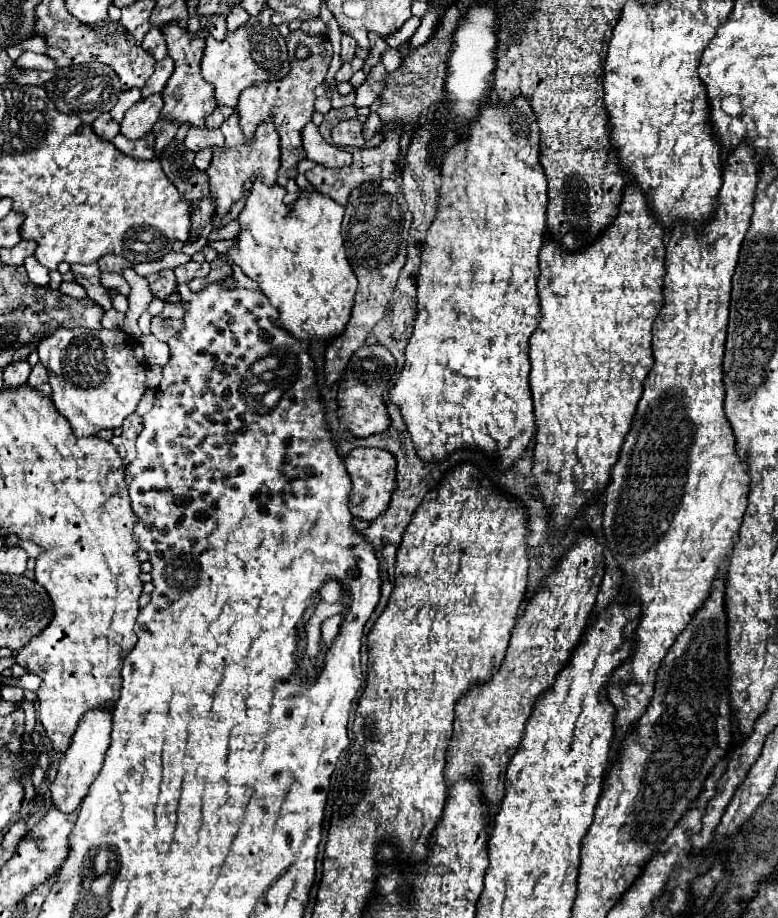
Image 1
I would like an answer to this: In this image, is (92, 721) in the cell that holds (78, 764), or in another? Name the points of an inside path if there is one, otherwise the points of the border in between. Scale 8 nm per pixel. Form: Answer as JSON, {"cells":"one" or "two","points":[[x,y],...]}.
{"cells":"one","points":[[92,742]]}

